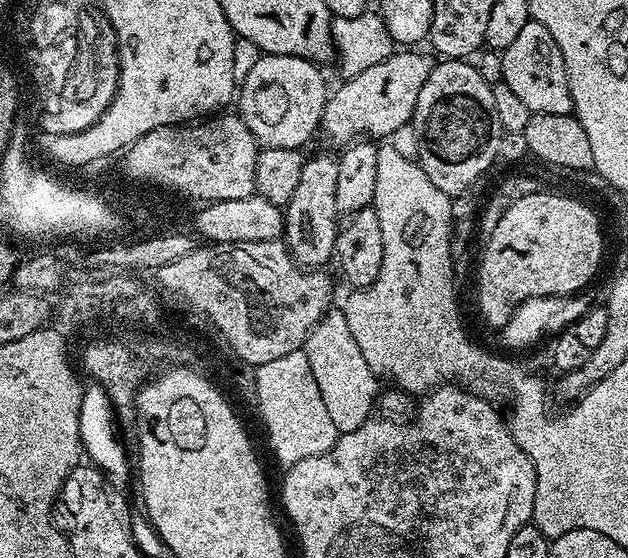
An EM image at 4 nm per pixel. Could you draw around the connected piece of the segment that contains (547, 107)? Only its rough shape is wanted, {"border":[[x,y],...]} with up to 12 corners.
{"border":[[543,23],[501,53],[503,81],[530,113],[570,115],[559,43]]}

